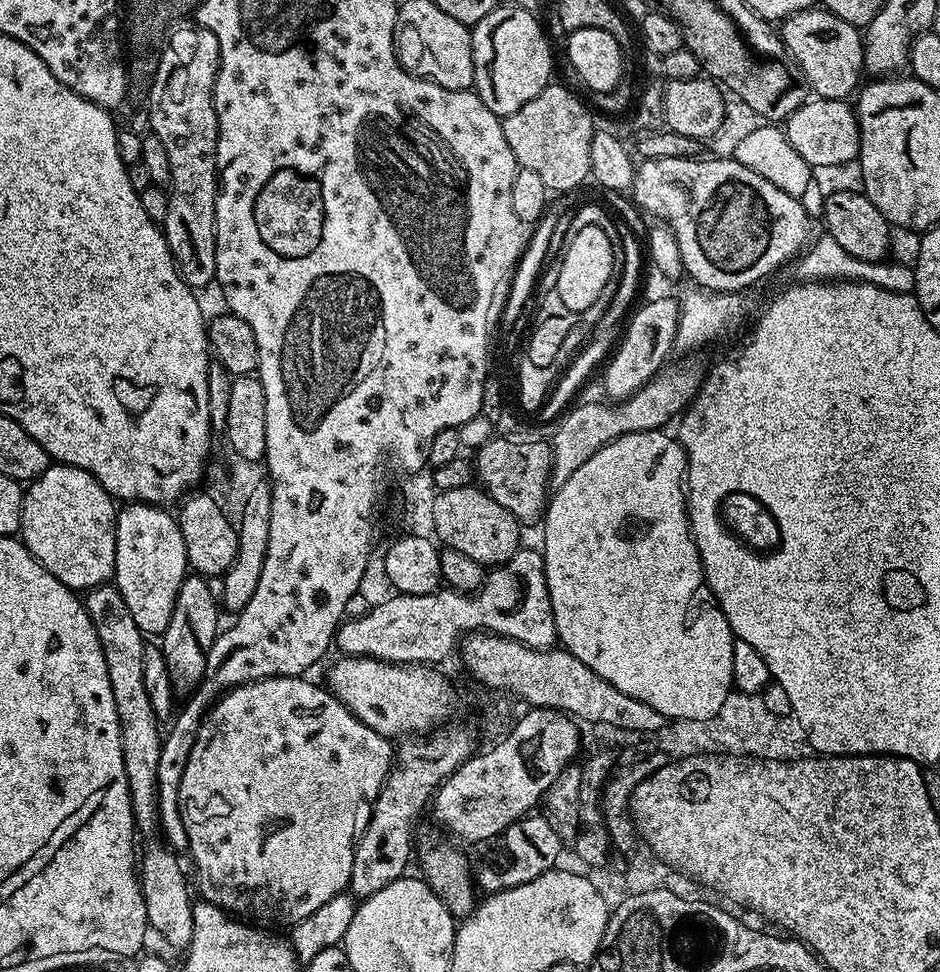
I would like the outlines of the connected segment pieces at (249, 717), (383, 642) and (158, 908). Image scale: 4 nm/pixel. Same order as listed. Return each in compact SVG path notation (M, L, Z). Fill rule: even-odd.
M271 676L228 689L200 723L194 750L190 750L190 762L186 762L186 774L182 774L180 787L180 817L184 820L188 835L187 851L192 852L192 860L196 863L194 880L200 883L199 895L202 900L252 926L291 926L302 922L302 918L310 918L318 906L326 906L330 898L341 895L348 888L356 842L370 822L372 803L378 798L386 774L392 768L393 759L394 744L389 737L370 730L370 726L358 720L327 687L306 681L303 676Z
M521 547L506 563L493 567L473 595L449 588L439 588L427 595L394 594L384 604L371 607L367 614L343 621L337 628L336 646L343 655L374 657L392 664L438 664L451 652L453 655L460 637L475 631L510 637L534 649L550 648L557 643L553 603L545 580L544 555L539 549Z
M159 839L152 840L145 846L143 855L138 860L138 879L140 882L140 889L144 895L146 902L146 914L148 915L148 923L150 928L158 931L162 938L168 943L169 949L181 950L187 949L191 942L191 934L194 932L194 918L192 917L192 905L194 903L194 896L188 893L188 880L190 884L190 876L184 873L184 868L180 865L180 860L175 851L169 848L167 843L161 842Z

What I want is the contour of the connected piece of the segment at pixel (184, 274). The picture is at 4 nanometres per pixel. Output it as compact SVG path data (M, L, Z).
M176 26L171 29L170 35L164 45L164 51L160 53L160 65L156 71L156 77L152 83L152 91L148 93L146 101L146 109L148 108L148 120L152 123L150 128L151 135L161 140L166 148L166 154L169 155L170 174L172 175L172 184L168 192L168 213L162 222L162 231L170 254L176 263L178 274L191 286L194 290L201 290L209 283L210 285L216 278L216 193L218 191L218 173L216 170L216 143L218 142L218 118L214 110L214 102L212 101L212 91L214 90L214 82L216 81L216 72L220 69L220 51L218 50L218 38L214 38L214 34L210 34L210 30L199 26L191 26L192 28L180 28Z

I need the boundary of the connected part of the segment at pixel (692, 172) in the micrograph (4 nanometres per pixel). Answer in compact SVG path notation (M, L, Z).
M658 158L657 160L641 159L636 169L636 176L632 179L632 187L630 189L631 199L637 208L643 210L649 217L657 216L657 221L663 222L671 228L674 238L678 242L678 250L682 254L682 262L684 263L685 273L690 277L693 276L697 280L701 289L710 292L740 292L748 288L751 284L756 284L759 280L764 280L771 274L775 268L780 268L784 263L795 261L797 257L805 251L808 240L808 212L803 208L801 201L786 194L785 190L780 190L778 186L774 186L773 182L768 182L766 178L762 178L760 174L756 174L754 170L748 169L746 166L739 164L737 160L709 158Z

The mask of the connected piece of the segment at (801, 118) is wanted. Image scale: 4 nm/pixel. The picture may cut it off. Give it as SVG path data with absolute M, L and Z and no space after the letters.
M809 99L786 121L786 133L790 146L813 169L836 168L848 164L860 155L860 123L856 121L855 107L848 100Z

